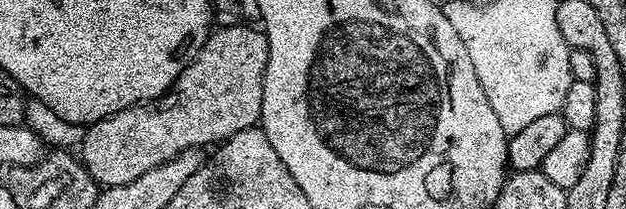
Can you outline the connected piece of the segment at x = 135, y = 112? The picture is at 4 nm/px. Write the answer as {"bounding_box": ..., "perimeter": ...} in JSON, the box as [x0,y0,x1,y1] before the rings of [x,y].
{"bounding_box":[79,25,269,187],"perimeter":[[[245,25],[214,29],[197,54],[197,59],[173,81],[171,89],[155,101],[143,102],[140,106],[129,106],[94,122],[86,129],[85,139],[79,147],[79,161],[95,179],[98,187],[131,184],[131,180],[139,180],[143,172],[151,172],[151,168],[167,164],[167,160],[179,156],[179,152],[206,148],[205,146],[209,145],[212,147],[239,132],[254,129],[260,123],[263,108],[263,76],[267,72],[269,45],[264,29],[257,27],[256,30],[253,26]]]}

